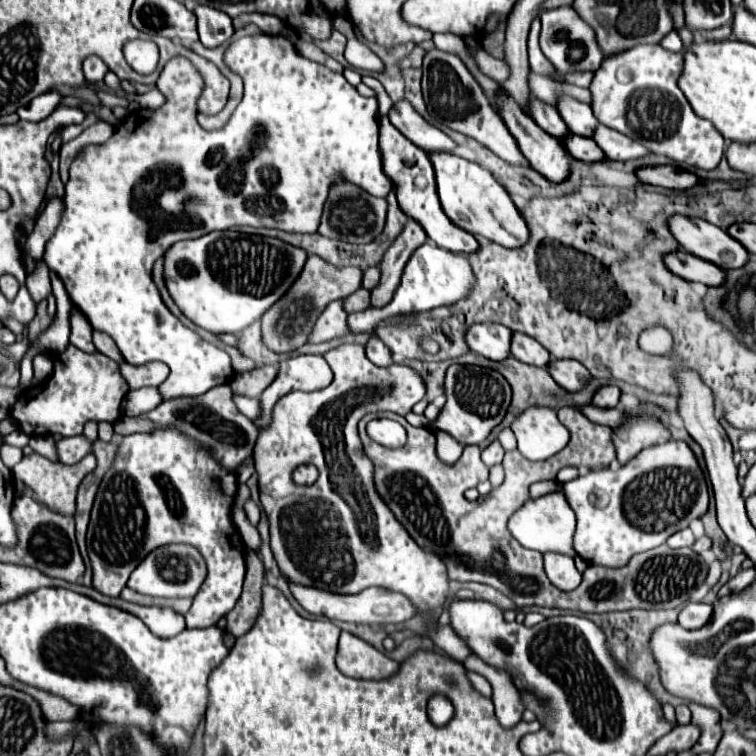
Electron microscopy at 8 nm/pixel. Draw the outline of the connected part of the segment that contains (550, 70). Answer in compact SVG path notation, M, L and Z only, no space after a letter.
M536 17L532 22L530 31L528 34L527 50L530 55L530 69L538 75L544 75L544 77L550 77L550 79L556 79L556 69L550 65L550 61L544 57L540 46L538 44L539 35L541 30L540 17Z

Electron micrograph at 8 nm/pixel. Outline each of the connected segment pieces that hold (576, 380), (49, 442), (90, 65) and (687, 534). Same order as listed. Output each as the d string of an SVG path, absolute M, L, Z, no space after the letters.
M552 359L548 365L548 373L558 385L562 385L570 393L582 391L592 379L588 369L572 359Z
M32 437L28 443L38 455L50 459L50 461L58 461L56 459L56 449L54 449L54 437Z
M90 55L82 63L82 71L84 71L84 77L86 77L88 83L98 83L108 73L108 67L106 67L106 63L102 59L98 59L96 55Z
M682 529L668 539L668 545L670 547L692 547L694 545L694 533L690 529Z

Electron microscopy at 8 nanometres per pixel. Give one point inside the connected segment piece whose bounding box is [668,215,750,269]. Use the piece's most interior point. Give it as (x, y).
(707, 241)

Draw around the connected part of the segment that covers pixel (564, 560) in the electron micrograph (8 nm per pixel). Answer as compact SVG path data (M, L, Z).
M560 553L544 555L544 569L548 579L562 591L572 591L580 585L582 575L578 573L572 557L562 557Z

